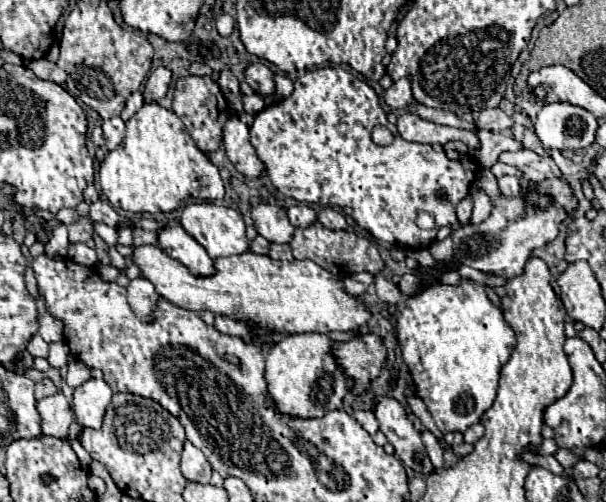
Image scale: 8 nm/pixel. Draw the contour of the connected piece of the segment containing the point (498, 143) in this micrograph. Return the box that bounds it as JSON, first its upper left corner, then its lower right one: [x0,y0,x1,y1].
[478,130,522,168]

